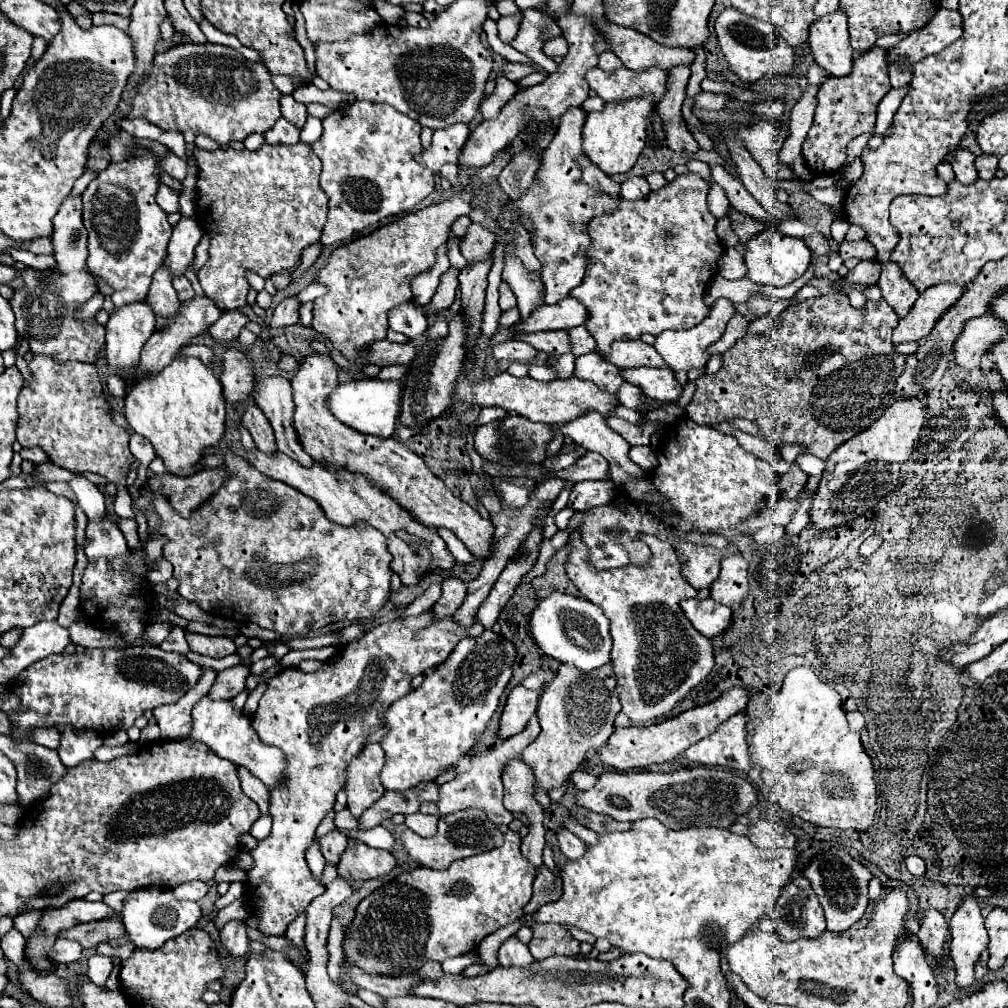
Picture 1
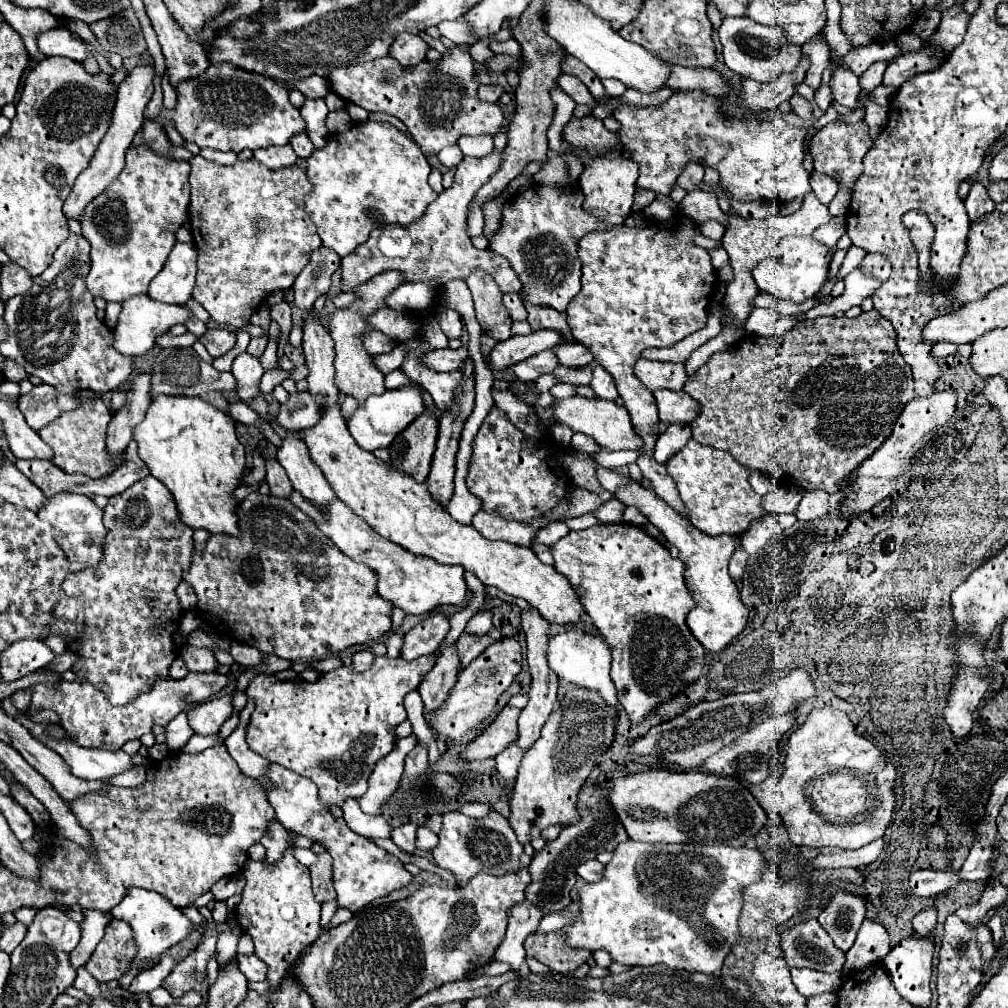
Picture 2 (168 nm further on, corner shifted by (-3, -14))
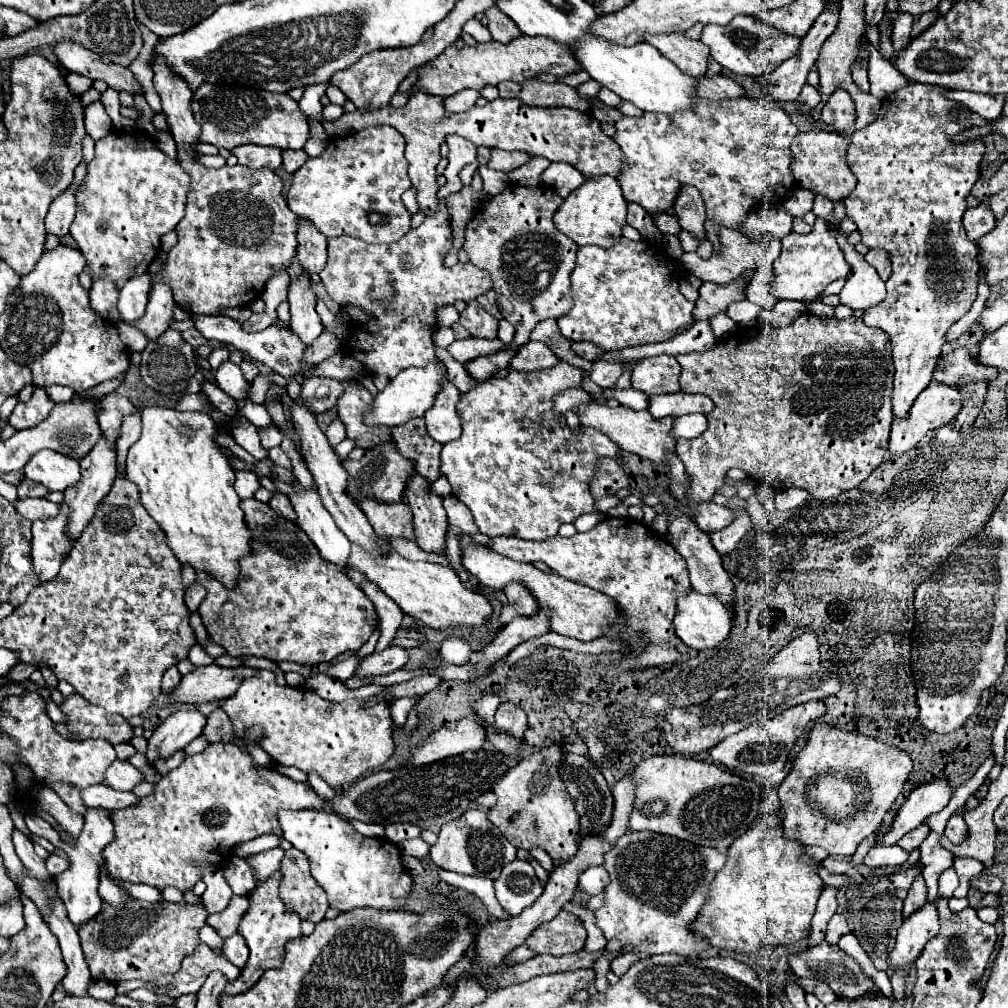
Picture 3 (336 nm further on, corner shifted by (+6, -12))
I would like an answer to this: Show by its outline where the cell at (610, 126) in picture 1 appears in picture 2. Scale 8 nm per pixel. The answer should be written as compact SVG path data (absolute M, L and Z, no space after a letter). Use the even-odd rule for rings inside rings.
M590 156L584 164L584 172L578 180L580 190L584 192L584 208L592 210L594 214L600 214L604 222L624 222L624 218L630 214L632 198L634 198L634 184L638 180L638 162L634 162L628 156Z

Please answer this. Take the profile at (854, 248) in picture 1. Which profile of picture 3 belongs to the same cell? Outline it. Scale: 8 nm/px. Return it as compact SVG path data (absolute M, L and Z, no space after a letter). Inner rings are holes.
M873 248L865 254L865 260L873 264L873 268L879 272L881 280L887 280L891 276L891 260L883 248Z

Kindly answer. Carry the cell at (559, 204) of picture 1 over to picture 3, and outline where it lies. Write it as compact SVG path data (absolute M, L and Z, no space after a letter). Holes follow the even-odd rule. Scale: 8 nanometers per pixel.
M507 184L507 188L481 202L475 216L469 220L465 228L465 252L479 270L489 272L489 276L495 282L495 292L499 294L499 306L505 312L505 320L509 320L515 326L515 338L513 344L521 346L529 342L529 336L535 328L535 324L555 318L559 320L573 308L573 292L571 292L571 272L575 268L575 252L577 246L563 234L557 232L553 224L553 214L561 206L561 196L553 192L547 186L535 186L525 188L517 184Z

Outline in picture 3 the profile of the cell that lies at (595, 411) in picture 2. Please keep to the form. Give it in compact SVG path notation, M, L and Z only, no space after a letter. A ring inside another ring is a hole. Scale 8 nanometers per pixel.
M595 402L587 404L587 406L577 406L575 412L579 414L581 426L589 426L589 428L597 428L597 430L605 432L625 452L637 454L637 456L641 456L645 460L651 460L655 464L667 464L667 452L675 452L677 440L671 434L675 418L657 420L649 414L649 410L637 412L637 410L631 410L631 408L625 408L625 406L609 408L609 406L599 406Z

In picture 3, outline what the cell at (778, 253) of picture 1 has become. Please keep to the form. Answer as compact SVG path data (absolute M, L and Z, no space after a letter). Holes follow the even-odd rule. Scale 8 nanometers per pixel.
M819 224L813 226L813 230L807 236L791 232L783 238L783 250L775 262L775 278L773 284L769 286L769 292L779 300L785 298L785 300L811 302L823 294L827 284L839 278L849 278L849 274L851 274L851 266L847 266L845 254L835 240L835 232L827 228L827 224Z

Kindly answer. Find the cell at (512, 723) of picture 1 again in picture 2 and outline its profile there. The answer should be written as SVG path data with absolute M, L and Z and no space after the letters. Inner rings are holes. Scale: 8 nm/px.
M504 706L502 712L496 716L496 720L478 736L474 742L466 746L462 752L464 760L484 760L494 758L500 754L500 750L506 750L512 742L518 740L518 718L520 708Z

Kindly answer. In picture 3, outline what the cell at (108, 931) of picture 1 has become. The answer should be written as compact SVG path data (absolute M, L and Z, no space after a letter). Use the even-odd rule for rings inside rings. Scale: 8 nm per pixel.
M131 900L131 908L111 908L103 904L103 912L79 928L83 954L95 980L143 980L151 986L167 988L173 974L181 968L181 960L199 946L199 930L207 924L209 912L201 902L145 902Z

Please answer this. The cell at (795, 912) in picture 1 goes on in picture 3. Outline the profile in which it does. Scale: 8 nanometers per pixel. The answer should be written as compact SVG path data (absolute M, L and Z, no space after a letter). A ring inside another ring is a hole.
M821 942L819 946L813 946L813 948L807 948L807 950L799 952L799 954L791 954L789 964L791 964L791 970L793 970L795 978L823 980L823 982L827 982L831 986L831 990L839 998L845 998L845 1000L857 1000L859 996L865 996L865 994L881 994L881 990L863 972L863 968L855 962L855 958L845 954L839 946L831 946L827 942Z

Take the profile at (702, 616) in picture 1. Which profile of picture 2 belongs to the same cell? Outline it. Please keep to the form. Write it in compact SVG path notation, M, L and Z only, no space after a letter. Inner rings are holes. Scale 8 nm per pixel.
M626 476L628 482L618 486L614 498L620 500L624 506L638 508L664 536L666 540L680 550L680 558L686 564L686 586L696 600L696 608L686 616L686 624L696 636L696 640L710 652L724 650L746 626L748 608L738 598L738 588L728 574L728 560L734 554L736 546L740 544L738 536L708 536L702 530L696 530L692 522L682 518L672 506L668 506L654 490L644 488L634 478Z

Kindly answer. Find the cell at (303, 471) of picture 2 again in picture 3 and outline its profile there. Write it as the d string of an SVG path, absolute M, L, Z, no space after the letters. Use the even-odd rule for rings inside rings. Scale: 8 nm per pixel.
M291 482L291 486L297 490L297 494L289 498L297 512L299 528L309 536L309 540L315 544L319 556L325 562L331 562L335 564L335 568L339 568L339 572L345 572L347 556L351 554L351 544L343 536L343 532L339 532L331 514L323 508L319 492L305 490L297 482Z

